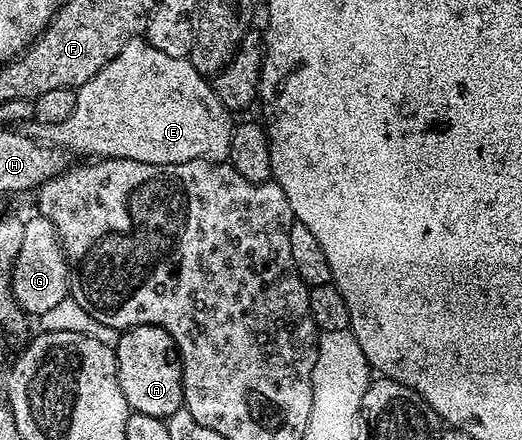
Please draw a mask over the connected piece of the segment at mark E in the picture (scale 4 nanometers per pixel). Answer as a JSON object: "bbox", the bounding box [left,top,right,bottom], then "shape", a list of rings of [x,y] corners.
{"bbox":[30,37,233,165],"shape":[[[137,37],[129,41],[122,49],[122,53],[118,53],[118,57],[114,57],[114,61],[107,63],[98,73],[94,73],[94,77],[90,77],[90,81],[86,81],[79,87],[74,101],[74,113],[70,113],[70,117],[66,117],[66,121],[33,126],[34,129],[31,128],[30,134],[33,139],[39,139],[41,143],[50,143],[53,147],[62,147],[73,156],[88,155],[84,157],[95,157],[97,160],[129,159],[150,165],[178,165],[182,161],[194,161],[195,159],[227,160],[233,126],[233,116],[228,108],[222,105],[222,101],[216,95],[215,86],[205,76],[201,75],[198,69],[194,69],[191,58],[170,57],[167,53],[162,53],[162,49],[154,49],[154,45],[150,45],[147,38]]]}

